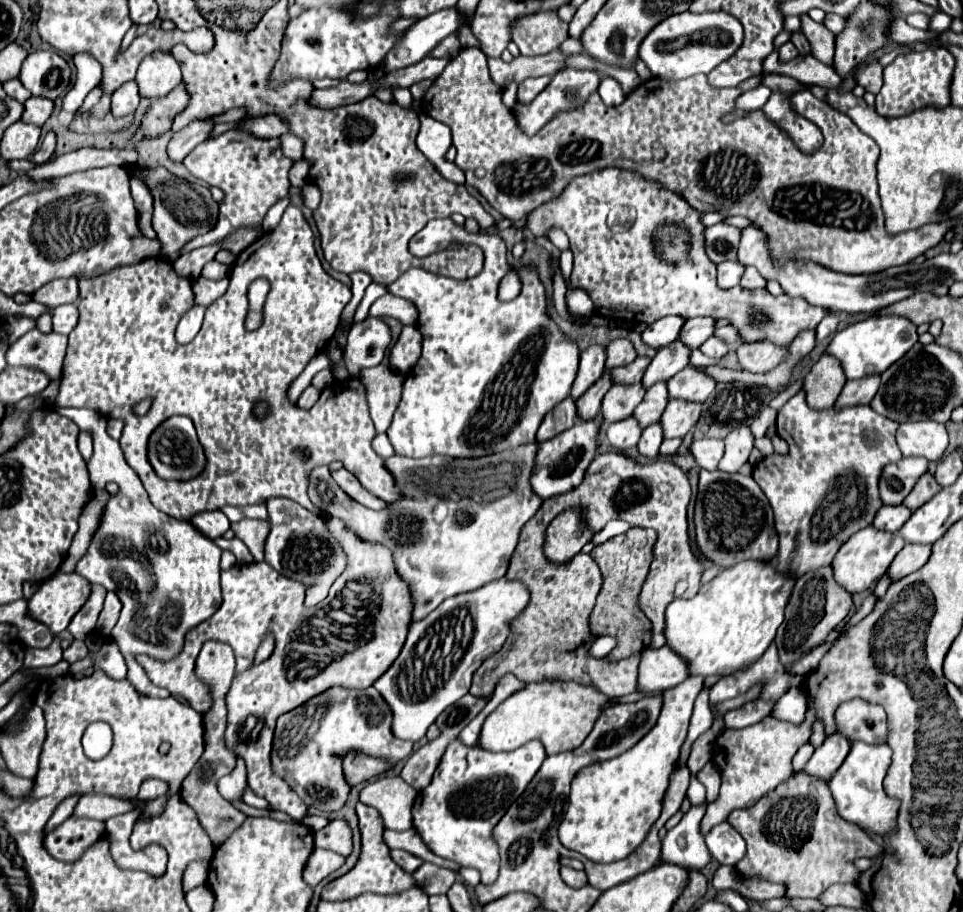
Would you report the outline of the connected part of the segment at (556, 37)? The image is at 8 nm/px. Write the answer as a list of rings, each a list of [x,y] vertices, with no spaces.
[[[555,9],[523,15],[513,23],[513,43],[521,55],[545,55],[557,49],[567,37],[567,23],[557,17]]]

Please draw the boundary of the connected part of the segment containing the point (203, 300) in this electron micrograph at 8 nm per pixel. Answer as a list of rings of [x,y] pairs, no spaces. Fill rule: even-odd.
[[[205,277],[193,279],[193,295],[195,295],[195,305],[209,307],[217,297],[221,297],[227,291],[229,279],[219,279],[219,281],[209,281]]]

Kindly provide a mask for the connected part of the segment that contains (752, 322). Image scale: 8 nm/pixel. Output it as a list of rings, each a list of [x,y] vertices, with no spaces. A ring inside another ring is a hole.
[[[609,167],[575,177],[557,199],[543,203],[528,215],[525,228],[539,237],[545,235],[551,225],[567,233],[569,247],[575,255],[569,285],[587,291],[595,303],[595,313],[607,319],[613,317],[647,325],[665,315],[731,319],[731,325],[739,329],[741,339],[747,343],[769,339],[777,345],[789,345],[799,331],[815,329],[829,313],[785,293],[773,297],[767,289],[719,289],[715,283],[715,263],[705,255],[705,225],[701,223],[701,213],[681,195],[669,193],[661,183],[629,169]],[[613,207],[629,207],[637,213],[633,225],[623,233],[607,225]],[[663,223],[679,223],[691,233],[693,249],[683,267],[665,263],[655,253],[655,229]]]

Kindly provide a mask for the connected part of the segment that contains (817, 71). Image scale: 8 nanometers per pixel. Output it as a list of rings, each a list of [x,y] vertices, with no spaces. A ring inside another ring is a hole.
[[[773,51],[767,61],[763,63],[763,69],[765,73],[779,73],[779,75],[789,75],[797,81],[803,81],[803,83],[813,83],[813,85],[819,85],[819,87],[837,87],[841,83],[839,75],[825,63],[817,61],[813,55],[799,55],[791,61],[779,61],[779,55],[777,51]]]

